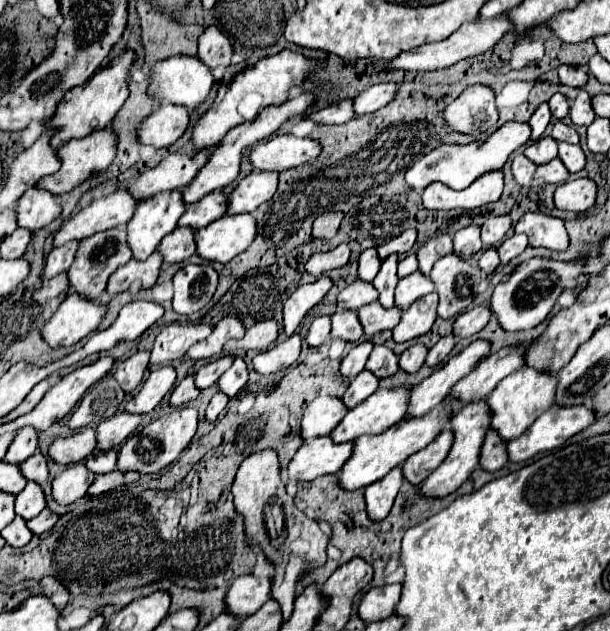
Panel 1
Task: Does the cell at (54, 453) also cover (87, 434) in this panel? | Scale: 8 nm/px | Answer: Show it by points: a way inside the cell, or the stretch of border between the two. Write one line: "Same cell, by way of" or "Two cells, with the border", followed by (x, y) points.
Same cell, by way of (71, 445)

